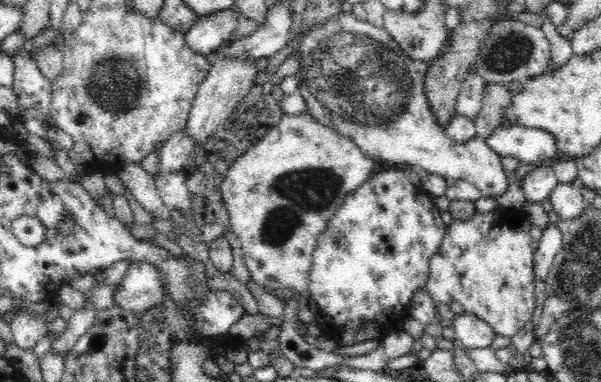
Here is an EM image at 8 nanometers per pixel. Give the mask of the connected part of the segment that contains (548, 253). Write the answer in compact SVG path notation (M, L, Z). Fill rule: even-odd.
M548 225L536 242L533 252L533 279L543 281L554 261L554 256L561 250L563 244L562 233L557 225Z

